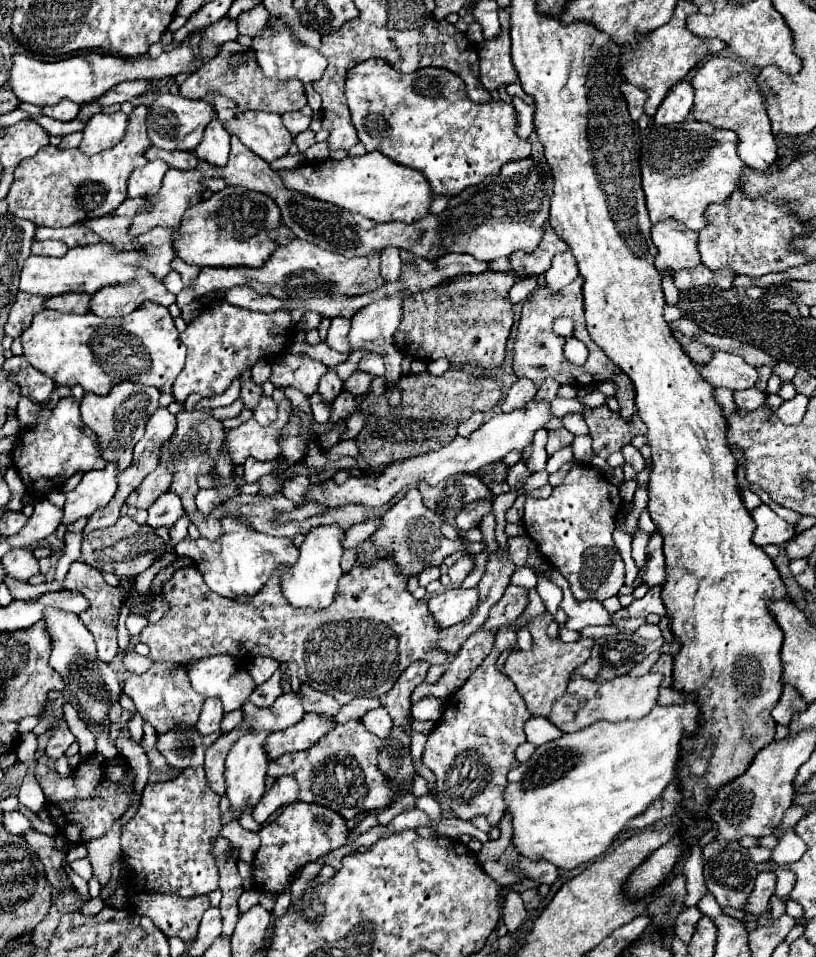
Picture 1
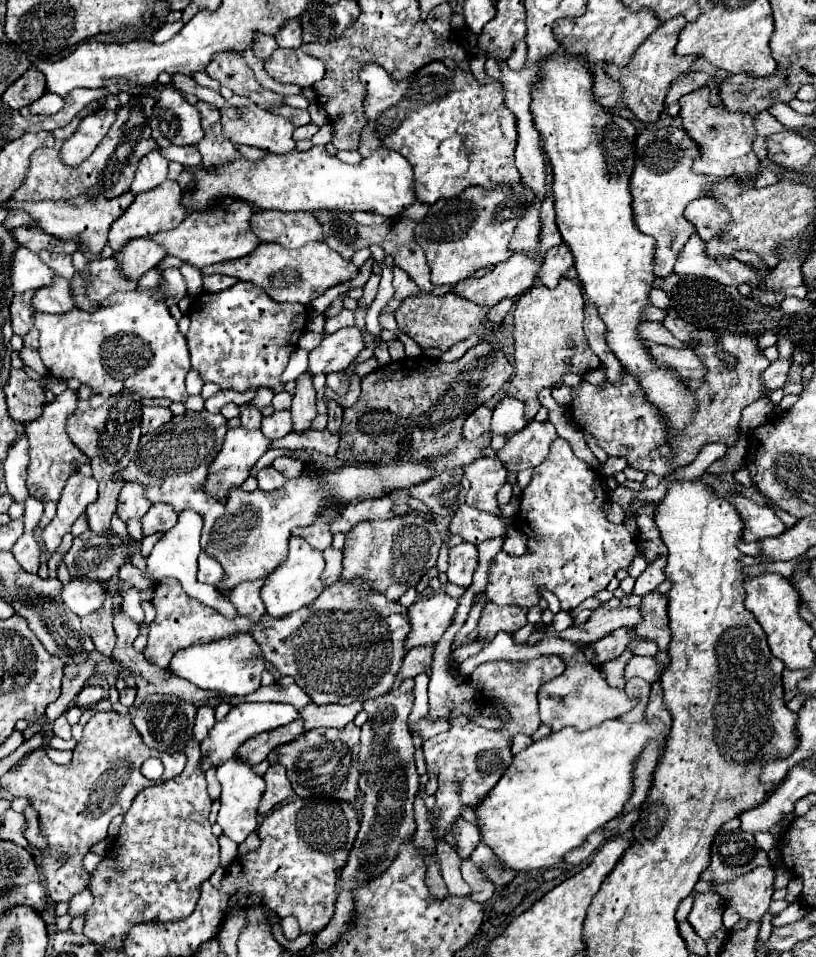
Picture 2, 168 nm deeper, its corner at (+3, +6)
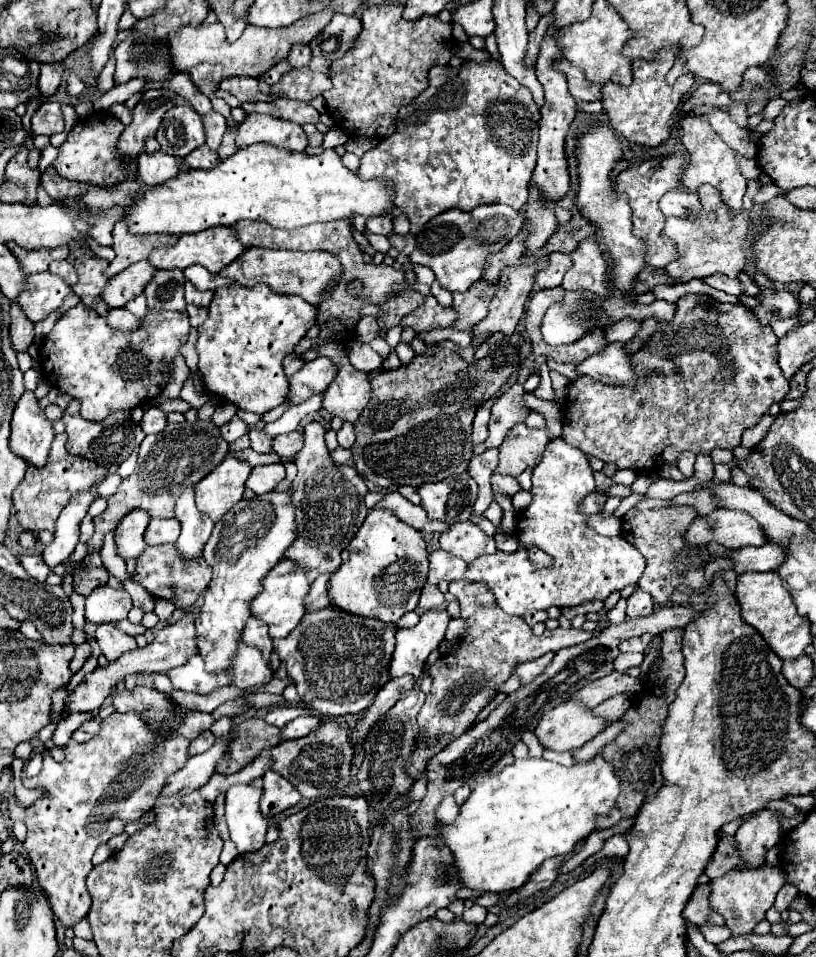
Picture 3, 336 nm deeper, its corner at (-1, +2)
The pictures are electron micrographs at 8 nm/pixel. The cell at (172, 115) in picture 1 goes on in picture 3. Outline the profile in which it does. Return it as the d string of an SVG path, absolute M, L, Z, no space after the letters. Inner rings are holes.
M182 104L170 108L156 132L156 140L164 152L180 158L188 156L206 142L200 114L194 108Z

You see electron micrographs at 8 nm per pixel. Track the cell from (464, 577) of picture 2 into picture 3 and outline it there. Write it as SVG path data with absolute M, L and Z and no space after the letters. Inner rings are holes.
M560 438L550 442L544 450L540 464L534 468L530 492L532 492L532 504L518 516L518 526L516 526L518 550L513 554L496 551L494 554L482 555L470 564L464 576L466 580L486 582L492 588L492 592L496 594L498 606L506 614L522 616L526 610L547 610L550 606L564 608L564 606L578 606L586 600L606 600L612 592L620 592L622 588L634 586L638 582L640 574L644 572L644 556L640 556L640 552L632 544L628 544L622 536L606 538L606 536L596 534L592 528L584 524L584 514L576 510L582 498L594 492L594 472L584 452L568 446ZM530 544L546 550L554 558L554 566L544 568L544 570L534 568L524 550Z

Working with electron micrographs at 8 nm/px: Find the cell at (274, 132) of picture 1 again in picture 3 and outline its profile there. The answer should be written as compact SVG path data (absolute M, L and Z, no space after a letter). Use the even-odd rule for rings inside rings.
M252 114L238 126L236 144L240 148L248 148L258 142L296 152L304 152L304 148L308 146L308 138L300 124L284 122L268 114Z

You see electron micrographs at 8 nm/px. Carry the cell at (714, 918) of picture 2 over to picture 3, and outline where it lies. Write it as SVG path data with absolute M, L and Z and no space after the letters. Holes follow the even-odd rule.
M698 884L684 908L684 920L698 926L706 924L708 916L712 914L712 910L708 908L708 898L710 898L710 884Z

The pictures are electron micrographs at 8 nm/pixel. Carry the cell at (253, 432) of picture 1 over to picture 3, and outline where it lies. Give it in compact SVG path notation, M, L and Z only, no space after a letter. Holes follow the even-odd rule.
M226 456L196 484L196 508L210 516L212 522L220 522L222 516L242 500L244 482L250 476L250 470L248 464Z

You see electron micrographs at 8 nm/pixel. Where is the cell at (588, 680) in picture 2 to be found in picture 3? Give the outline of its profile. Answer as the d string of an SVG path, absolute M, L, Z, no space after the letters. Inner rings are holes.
M564 702L542 716L534 728L534 736L546 750L572 752L602 730L604 722L580 702Z

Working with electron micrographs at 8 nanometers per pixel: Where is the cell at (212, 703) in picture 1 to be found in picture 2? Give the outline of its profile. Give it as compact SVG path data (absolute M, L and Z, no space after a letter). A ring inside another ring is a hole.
M200 706L200 708L198 708L198 712L196 712L194 738L196 738L198 742L202 742L214 724L216 724L216 718L214 718L214 708L212 708L212 706Z

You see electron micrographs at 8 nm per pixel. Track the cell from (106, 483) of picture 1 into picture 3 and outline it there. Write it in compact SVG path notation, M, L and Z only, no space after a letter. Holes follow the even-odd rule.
M78 492L60 514L54 532L54 542L44 550L44 560L50 570L54 570L58 564L64 564L74 552L80 538L80 522L86 516L86 510L92 500L94 496L90 492Z

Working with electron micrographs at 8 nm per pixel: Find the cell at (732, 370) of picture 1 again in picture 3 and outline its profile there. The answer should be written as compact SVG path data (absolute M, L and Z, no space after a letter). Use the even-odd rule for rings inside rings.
M608 344L602 352L586 358L576 366L578 376L590 376L602 384L636 384L636 374L632 372L630 354L624 350L624 344Z

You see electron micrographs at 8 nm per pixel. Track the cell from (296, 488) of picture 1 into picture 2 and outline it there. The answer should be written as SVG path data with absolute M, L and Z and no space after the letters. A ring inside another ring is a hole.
M272 466L262 468L256 478L258 478L258 488L260 488L260 490L266 490L266 492L278 490L278 488L282 488L282 486L286 484L286 476L284 476L282 472L274 470Z

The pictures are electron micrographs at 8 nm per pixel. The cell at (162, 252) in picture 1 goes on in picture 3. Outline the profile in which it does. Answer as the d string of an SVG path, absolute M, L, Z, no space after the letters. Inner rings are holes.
M146 260L132 264L124 272L112 276L100 296L110 308L124 308L126 302L144 292L144 284L148 284L154 272L156 270Z

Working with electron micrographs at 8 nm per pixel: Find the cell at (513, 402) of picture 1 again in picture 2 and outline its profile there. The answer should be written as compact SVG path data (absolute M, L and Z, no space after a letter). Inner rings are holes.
M506 394L494 408L492 432L494 434L514 434L514 432L520 432L520 428L524 428L526 424L528 420L524 414L524 402Z

